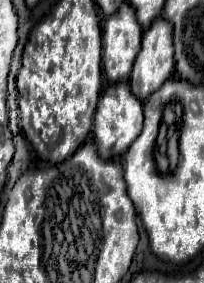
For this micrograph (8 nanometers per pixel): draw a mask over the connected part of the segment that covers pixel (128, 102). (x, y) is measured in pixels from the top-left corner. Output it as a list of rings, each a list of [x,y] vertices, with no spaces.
[[[127,81],[113,83],[101,93],[103,103],[99,101],[97,113],[93,119],[93,137],[99,147],[99,153],[103,159],[109,157],[119,157],[123,151],[129,149],[129,143],[141,133],[141,123],[143,123],[143,103],[133,95],[131,87]]]

